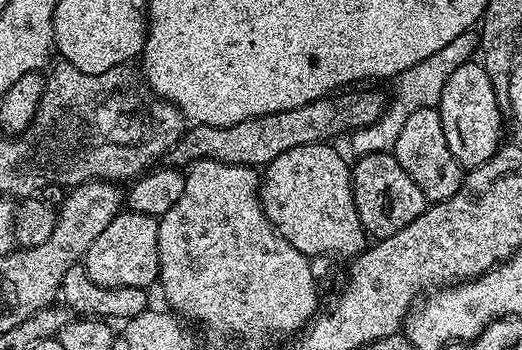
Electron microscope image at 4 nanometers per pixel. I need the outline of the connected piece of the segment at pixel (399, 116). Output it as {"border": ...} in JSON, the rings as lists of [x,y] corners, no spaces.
{"border":[[[466,36],[456,38],[450,44],[439,49],[438,53],[433,53],[431,57],[421,61],[419,65],[413,66],[409,71],[394,78],[394,97],[392,95],[388,100],[384,113],[371,126],[362,127],[350,134],[349,145],[355,153],[354,156],[360,157],[375,152],[392,152],[407,117],[419,108],[434,106],[440,100],[447,77],[461,65],[470,62],[471,55],[469,55],[467,40]]]}

